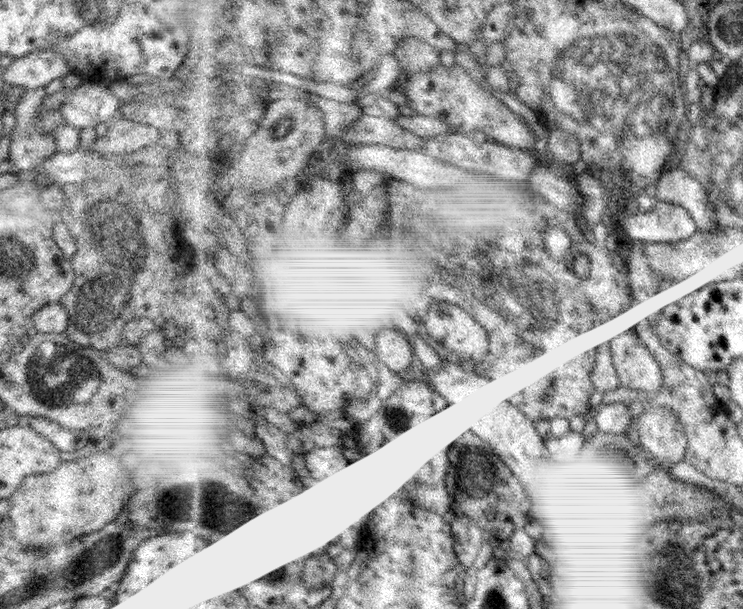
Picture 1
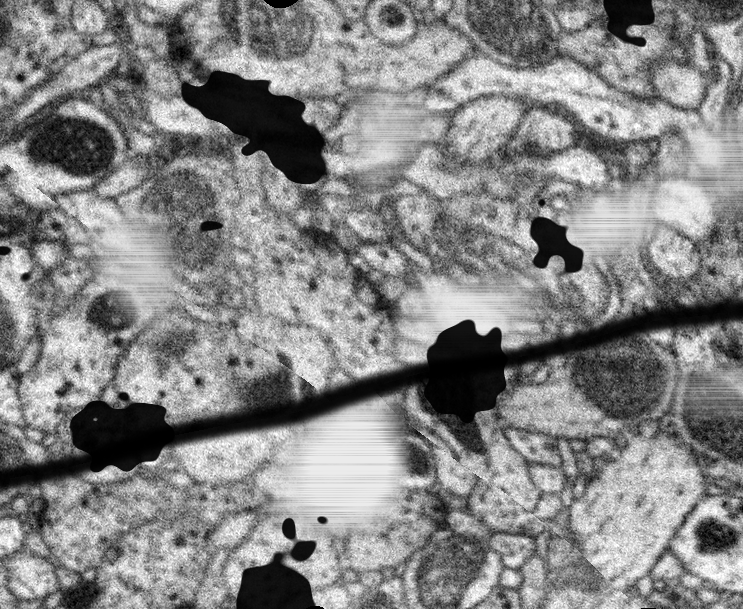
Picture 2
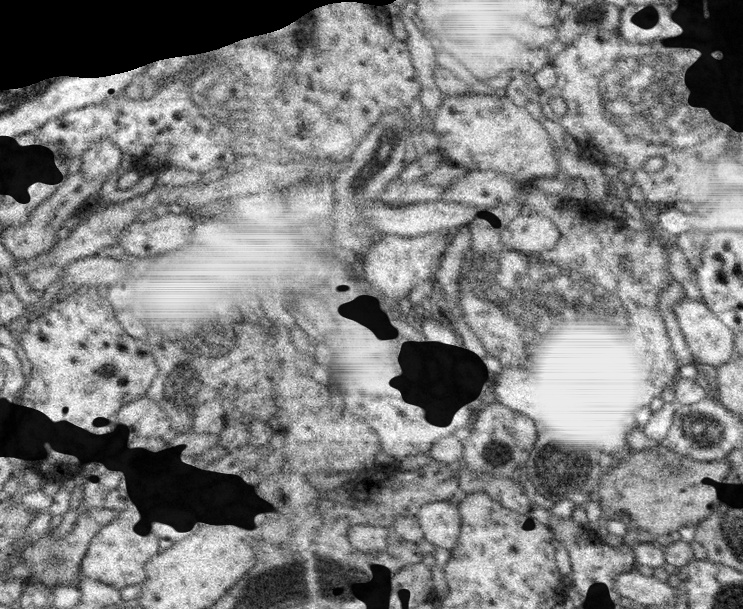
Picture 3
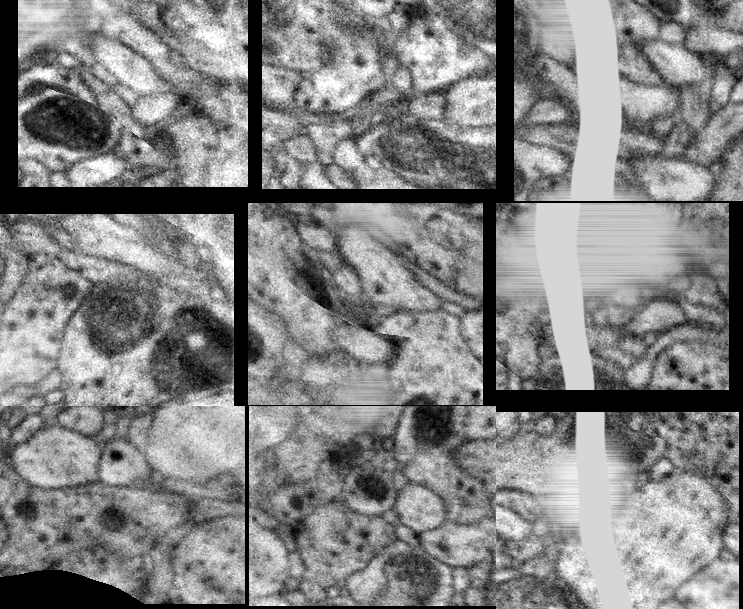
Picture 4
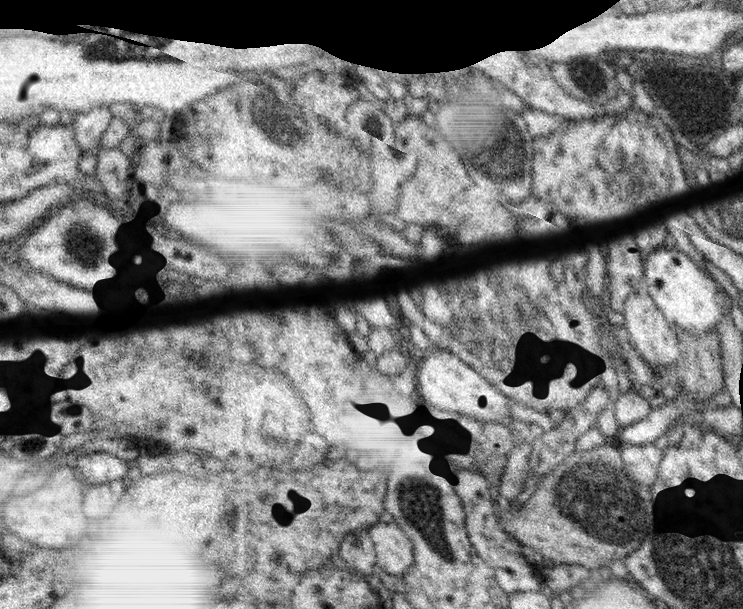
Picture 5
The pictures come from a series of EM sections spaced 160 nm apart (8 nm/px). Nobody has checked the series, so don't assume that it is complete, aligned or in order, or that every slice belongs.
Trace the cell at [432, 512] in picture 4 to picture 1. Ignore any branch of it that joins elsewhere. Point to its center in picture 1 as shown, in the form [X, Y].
[328, 464]

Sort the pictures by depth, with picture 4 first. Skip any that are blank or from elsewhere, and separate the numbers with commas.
4, 2, 5, 3, 1

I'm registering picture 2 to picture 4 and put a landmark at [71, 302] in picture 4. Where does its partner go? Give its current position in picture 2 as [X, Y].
[118, 324]

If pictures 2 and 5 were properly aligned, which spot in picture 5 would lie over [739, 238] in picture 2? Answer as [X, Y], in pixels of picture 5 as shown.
[713, 300]

